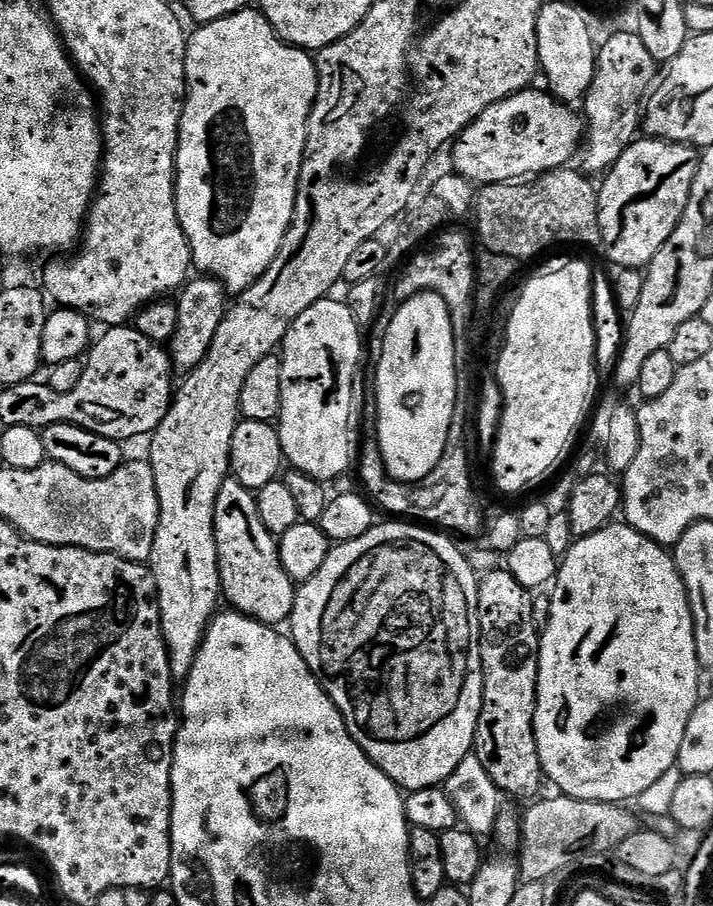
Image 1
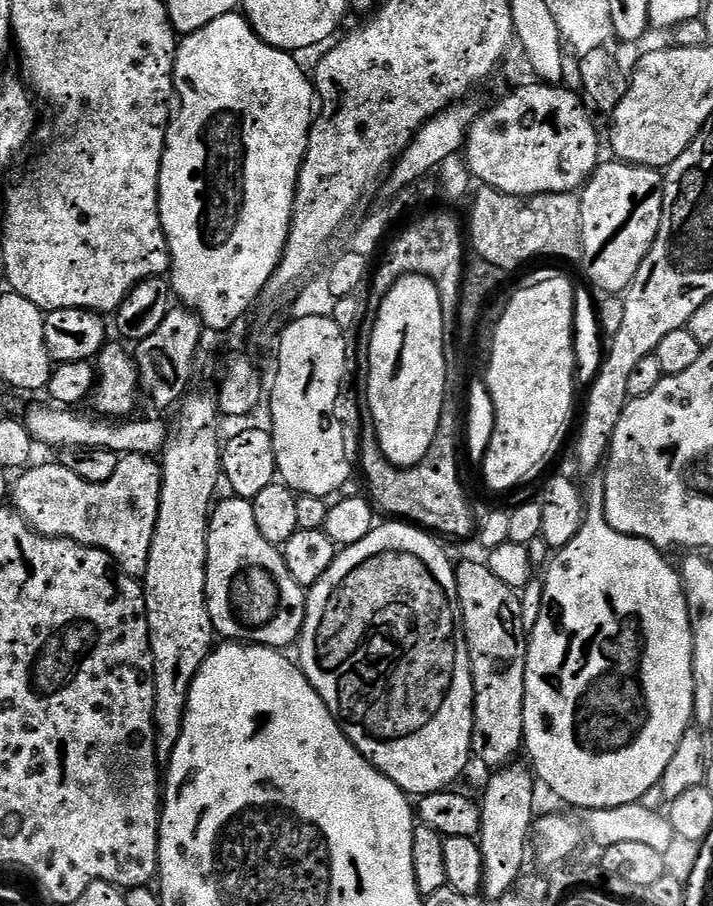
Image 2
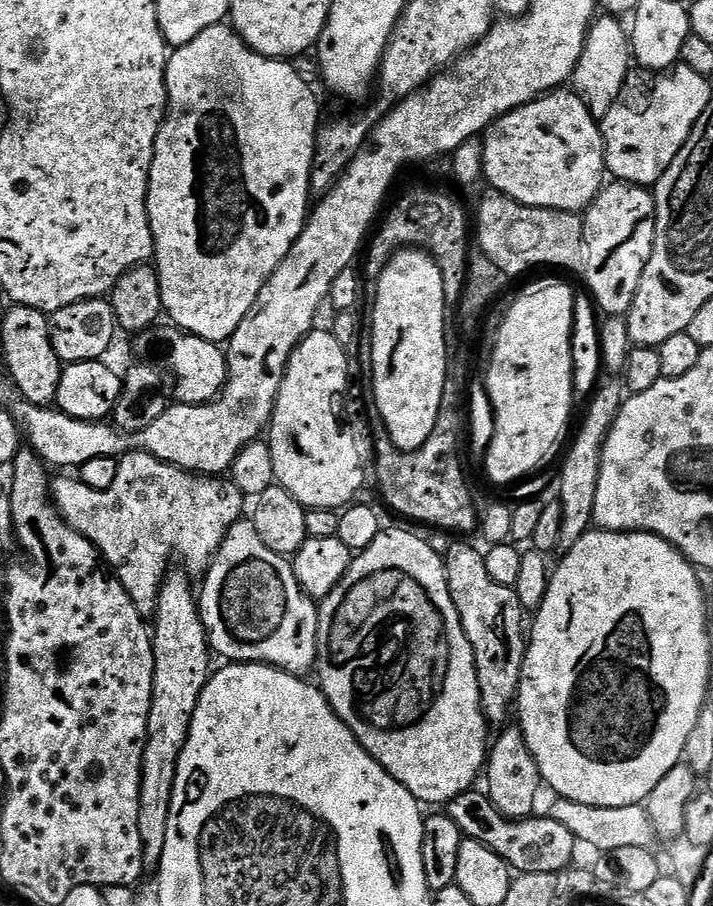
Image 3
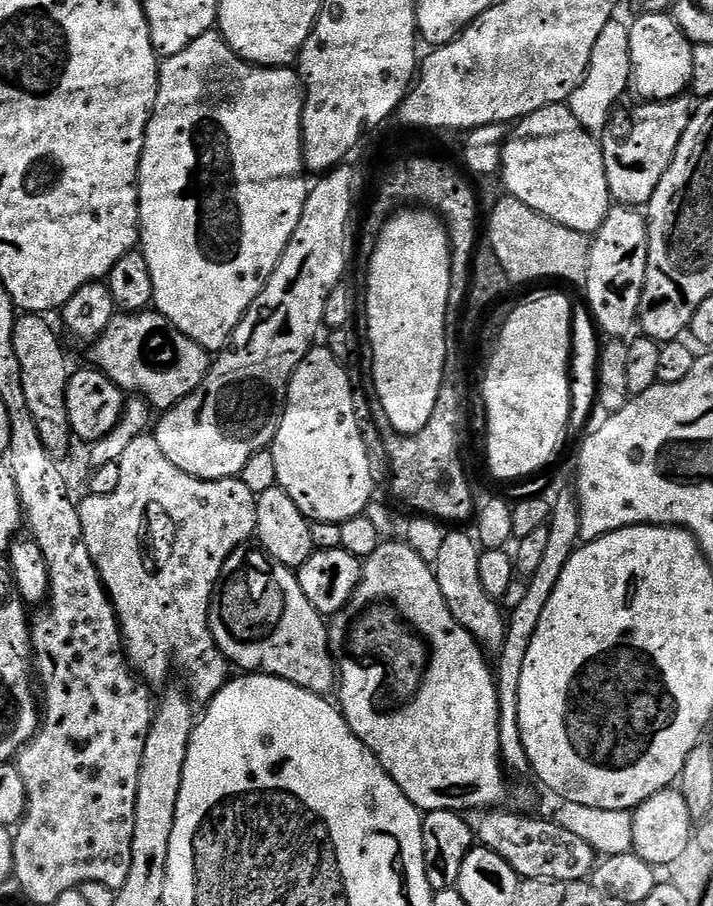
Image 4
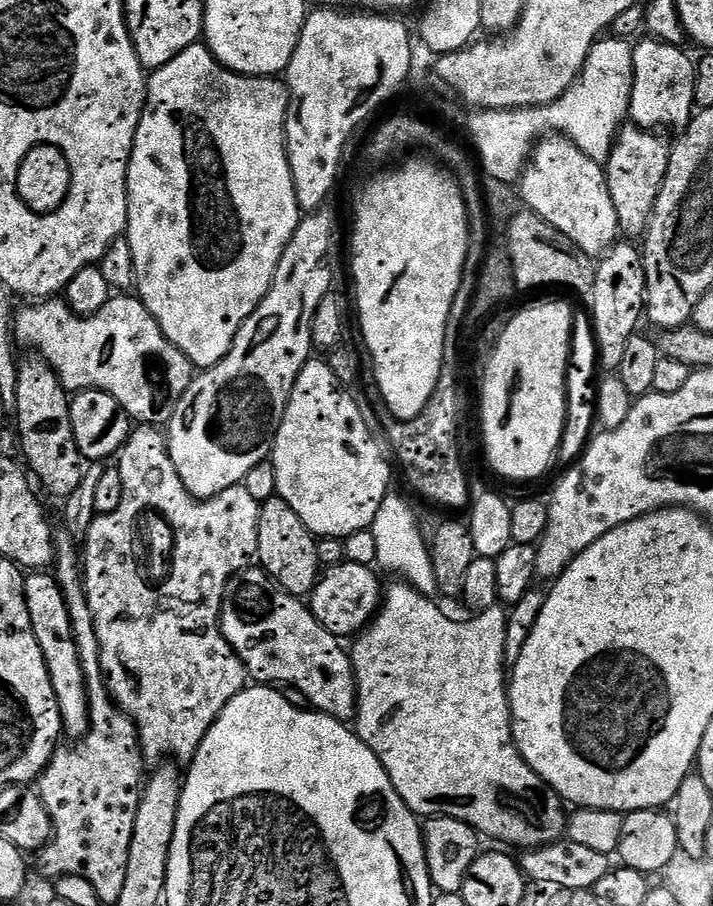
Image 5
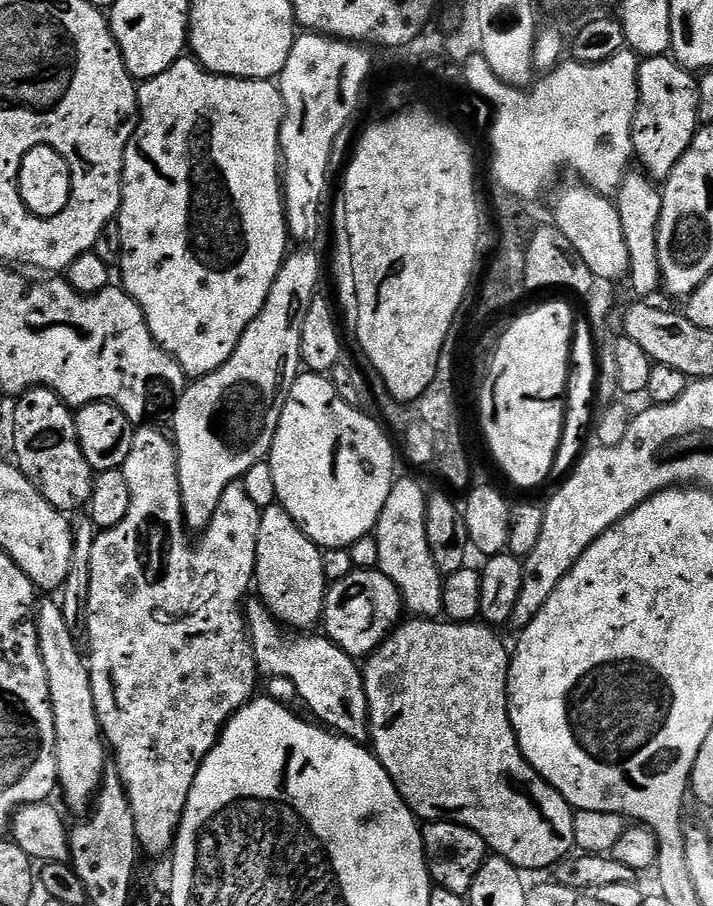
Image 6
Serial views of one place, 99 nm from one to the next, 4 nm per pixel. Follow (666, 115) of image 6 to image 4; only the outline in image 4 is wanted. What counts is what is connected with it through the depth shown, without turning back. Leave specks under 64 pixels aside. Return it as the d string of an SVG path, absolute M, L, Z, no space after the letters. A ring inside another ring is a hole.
M646 12L635 17L636 21L631 21L628 33L630 34L630 70L632 71L632 79L630 81L631 91L640 95L639 99L644 102L654 100L675 100L677 96L683 96L692 87L692 71L694 70L694 62L692 61L693 44L689 42L682 30L678 30L678 26L671 18L668 12Z

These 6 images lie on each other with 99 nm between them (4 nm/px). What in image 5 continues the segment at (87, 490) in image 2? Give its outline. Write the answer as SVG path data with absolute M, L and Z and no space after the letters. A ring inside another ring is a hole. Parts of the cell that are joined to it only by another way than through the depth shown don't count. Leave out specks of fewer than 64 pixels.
M151 424L133 427L128 440L118 453L118 467L122 478L122 506L118 506L118 510L105 516L97 515L89 528L88 536L82 541L84 593L94 618L94 630L98 634L100 665L104 671L104 681L108 684L108 693L116 701L117 706L136 724L136 734L140 737L140 751L145 761L160 762L165 758L171 758L176 762L181 762L180 760L191 762L202 746L202 738L206 738L210 726L214 726L214 722L222 714L224 707L238 693L244 691L250 680L238 654L220 632L220 603L232 575L249 567L256 556L261 501L251 496L250 490L246 490L243 484L230 486L222 490L222 494L211 496L209 500L198 500L190 495L170 458L165 433Z

